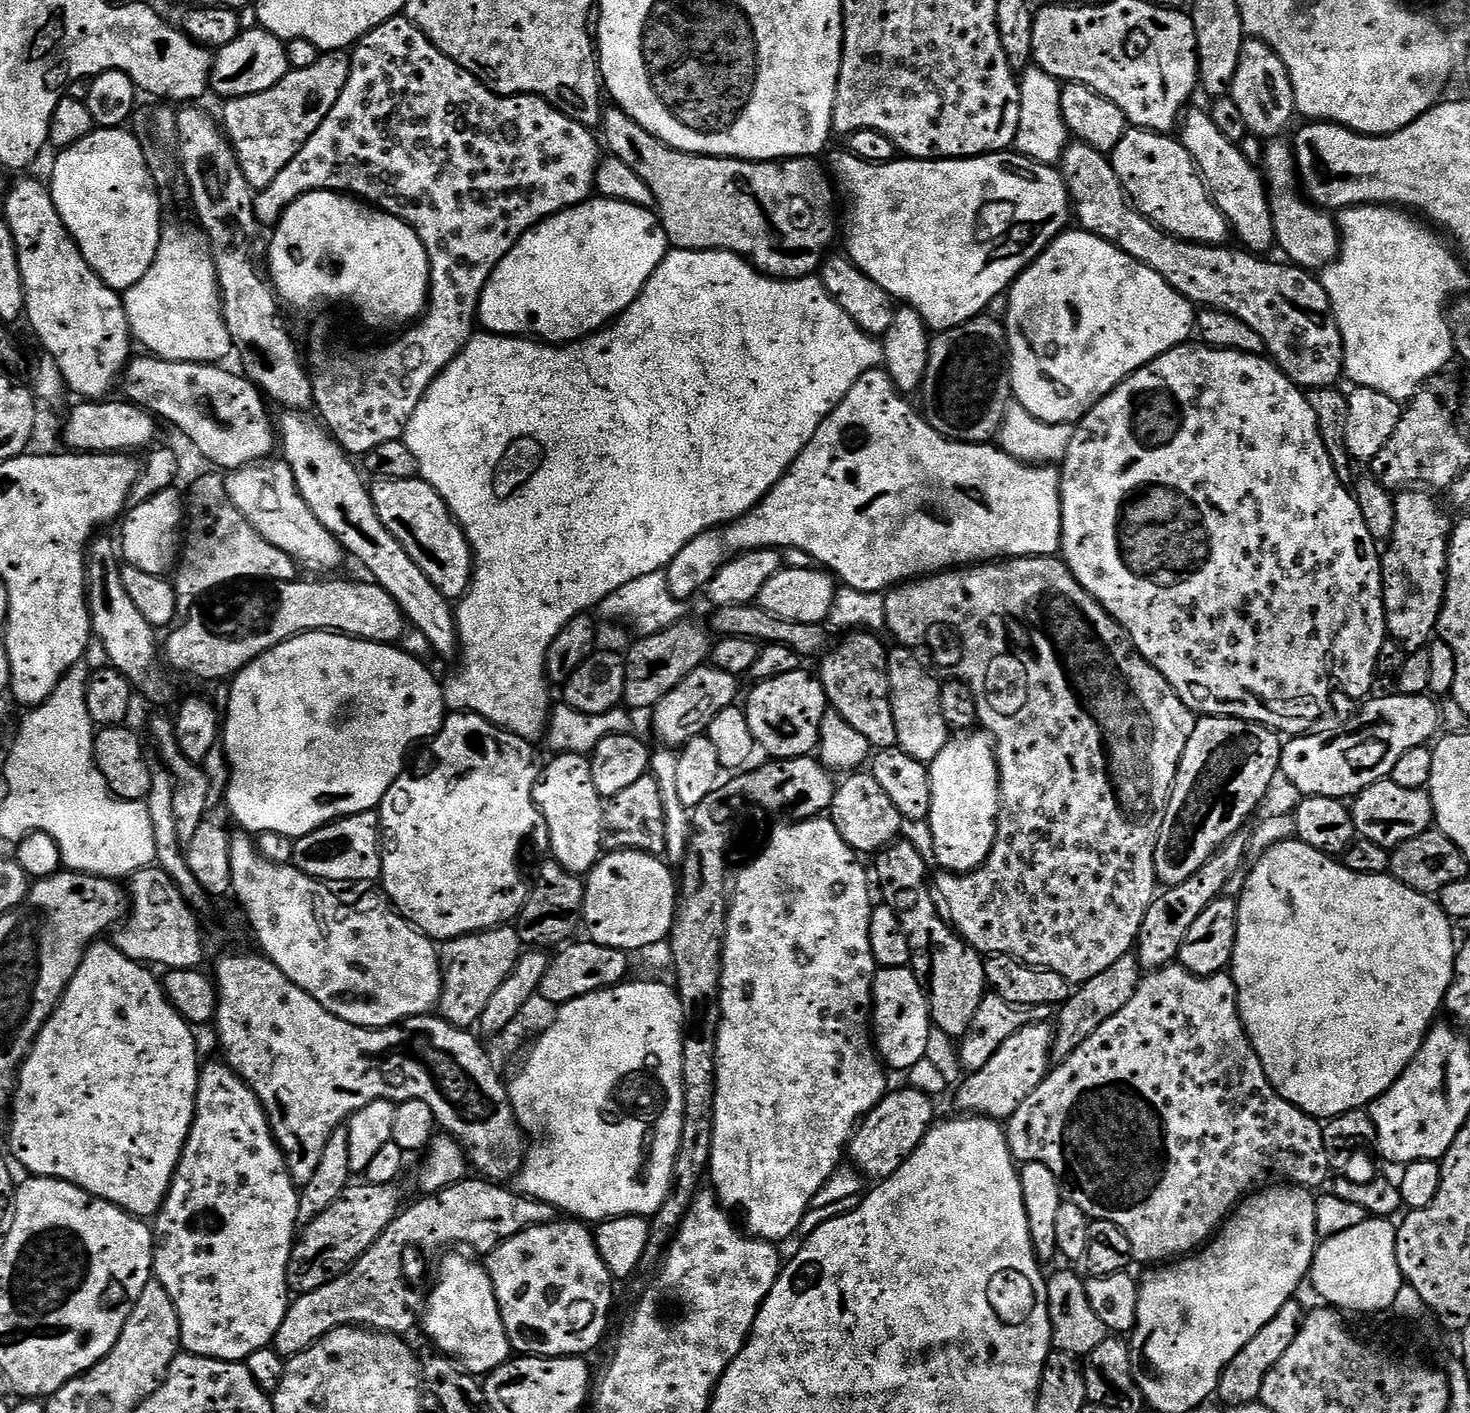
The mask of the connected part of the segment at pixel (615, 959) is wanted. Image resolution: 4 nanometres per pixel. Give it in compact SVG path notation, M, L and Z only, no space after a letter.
M591 942L584 944L569 943L561 947L548 961L546 975L540 983L539 999L544 999L551 1006L559 1006L570 1002L574 998L582 998L586 994L594 994L603 988L612 988L616 984L623 984L629 979L629 953L602 946Z

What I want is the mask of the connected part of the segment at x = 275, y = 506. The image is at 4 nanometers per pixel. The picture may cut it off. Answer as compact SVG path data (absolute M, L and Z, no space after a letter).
M282 458L259 460L256 464L248 464L244 468L231 469L224 476L226 490L238 506L238 510L278 550L299 563L306 562L322 568L334 568L346 558L341 544L307 506L294 481L294 470Z

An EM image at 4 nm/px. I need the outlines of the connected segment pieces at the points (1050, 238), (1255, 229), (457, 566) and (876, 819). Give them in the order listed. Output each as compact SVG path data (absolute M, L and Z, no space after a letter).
M844 150L844 152L832 152L827 153L828 160L826 159L827 167L830 169L831 175L834 177L835 187L838 189L839 195L842 197L842 204L848 207L848 213L843 213L842 216L842 240L844 236L844 244L846 249L846 255L853 264L858 265L869 278L874 282L878 282L878 286L882 286L882 290L886 290L892 295L893 300L899 302L901 305L918 310L918 314L922 314L924 321L928 323L929 329L935 330L937 333L950 330L954 326L962 326L966 321L974 319L976 316L981 315L991 305L994 298L1005 295L1011 289L1012 282L1020 277L1020 273L1024 269L1029 268L1038 257L1044 253L1044 249L1049 248L1050 245L1055 242L1056 237L1061 232L1065 231L1069 227L1068 216L1070 220L1070 201L1068 198L1068 188L1064 184L1064 178L1060 175L1059 171L1055 167L1047 164L1042 164L1038 161L1029 160L1025 156L1021 156L1019 152L1015 150L1005 150L1003 152L990 152L986 156L970 156L963 160L914 160L911 158L897 158L889 160L886 164L872 164L869 160L863 160L858 158L851 152L851 150Z
M1189 111L1178 128L1178 139L1196 163L1208 195L1218 206L1218 210L1228 220L1228 227L1237 236L1239 243L1253 254L1268 254L1276 243L1274 220L1268 205L1268 189L1259 167L1256 168L1240 153L1241 149L1224 137L1218 126L1214 126L1207 111Z
M376 480L371 485L372 501L382 526L422 566L422 574L438 586L447 600L456 602L472 585L472 547L452 516L446 502L425 480Z
M858 770L843 780L836 787L834 802L828 811L828 818L842 835L842 840L858 854L874 854L888 847L901 835L904 826L904 819L895 809L894 802L883 793L870 772Z

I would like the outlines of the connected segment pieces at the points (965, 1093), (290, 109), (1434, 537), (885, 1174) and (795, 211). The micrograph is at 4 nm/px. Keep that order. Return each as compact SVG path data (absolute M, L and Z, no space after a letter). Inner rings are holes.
M1048 1022L1031 1024L1018 1030L1014 1038L1006 1038L1006 1042L998 1046L998 1054L994 1054L994 1058L990 1058L990 1062L986 1062L982 1070L963 1077L964 1085L956 1092L956 1104L961 1108L961 1113L1007 1121L1048 1075L1053 1031L1053 1025Z
M347 51L325 52L320 55L318 62L314 62L314 66L306 66L306 70L291 69L282 78L282 82L278 82L270 90L262 90L258 94L249 96L234 96L223 101L222 127L224 134L236 152L246 182L250 182L253 190L270 186L270 182L274 182L274 178L278 178L278 174L282 174L282 170L286 170L286 166L290 166L290 162L298 154L298 150L302 150L302 146L306 146L306 142L316 133L318 126L322 126L326 114L330 114L330 110L334 110L342 90L346 90L351 65L352 61Z
M1428 490L1395 493L1394 532L1380 562L1388 636L1397 640L1405 653L1419 652L1433 639L1446 594L1450 519L1432 496Z
M907 1086L889 1091L864 1115L857 1129L852 1134L846 1149L847 1159L869 1181L879 1182L890 1178L894 1170L898 1170L912 1157L912 1151L919 1148L929 1128L933 1127L937 1119L933 1097ZM936 1116L936 1117L935 1117ZM933 1119L933 1120L932 1120Z
M615 106L605 107L603 128L602 140L607 151L622 158L622 162L626 162L626 166L650 186L656 199L655 211L673 249L732 252L765 276L777 280L800 280L803 276L819 273L829 255L832 239L838 236L838 212L837 216L835 212L838 196L825 165L819 159L792 156L789 160L729 160L727 156L683 152L654 138L650 130L642 130L630 114Z

